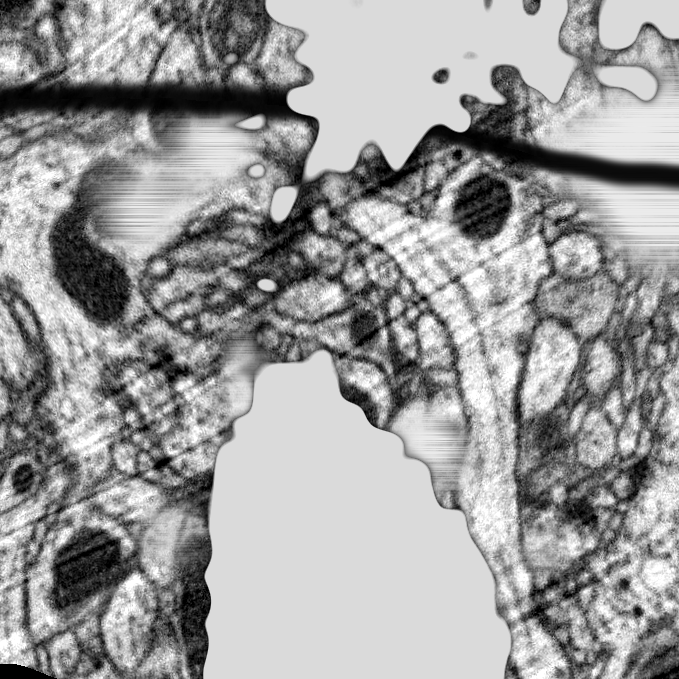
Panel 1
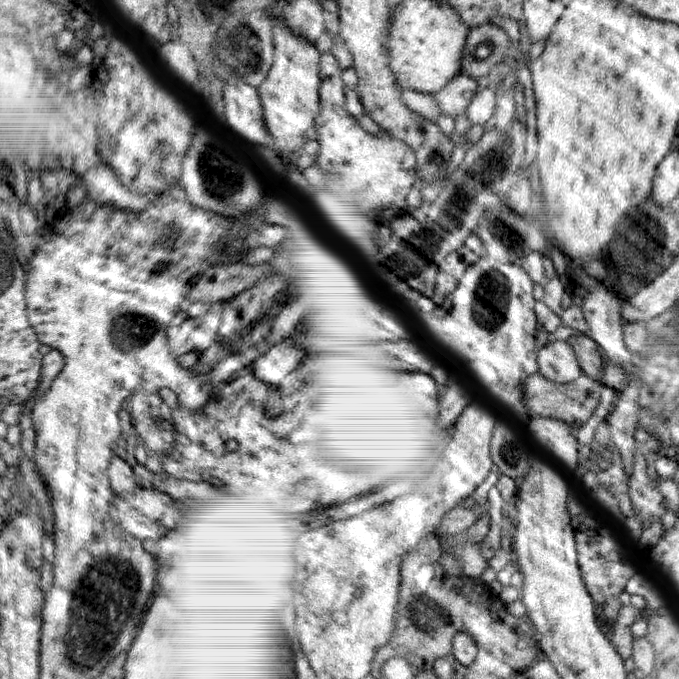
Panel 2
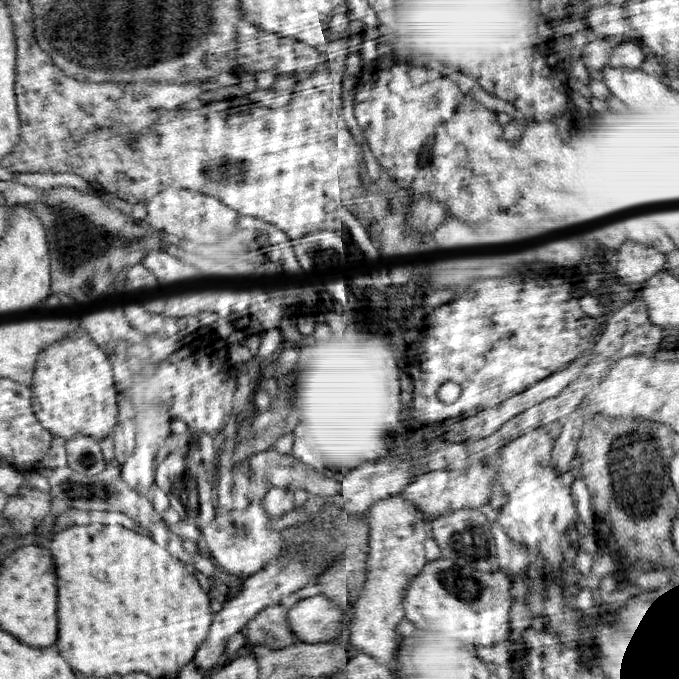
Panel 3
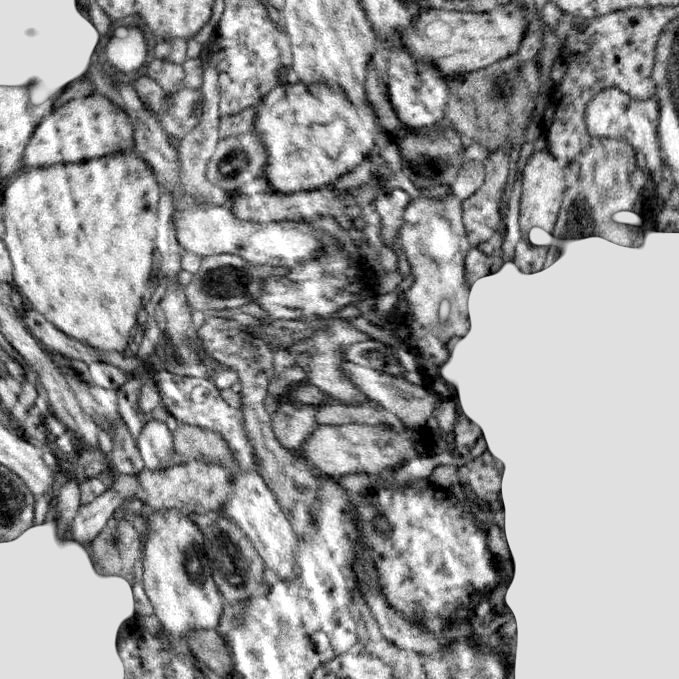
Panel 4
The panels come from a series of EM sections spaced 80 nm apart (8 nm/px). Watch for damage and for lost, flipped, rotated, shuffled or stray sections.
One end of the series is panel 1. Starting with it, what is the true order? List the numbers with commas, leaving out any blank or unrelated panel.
1, 2, 3, 4

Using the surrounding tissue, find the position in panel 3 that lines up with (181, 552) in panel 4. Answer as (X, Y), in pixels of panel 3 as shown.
(454, 594)

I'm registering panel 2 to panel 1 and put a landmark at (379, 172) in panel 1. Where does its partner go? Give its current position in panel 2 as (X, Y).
(389, 266)

